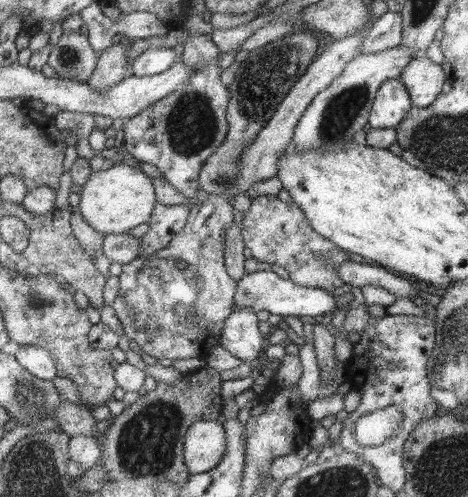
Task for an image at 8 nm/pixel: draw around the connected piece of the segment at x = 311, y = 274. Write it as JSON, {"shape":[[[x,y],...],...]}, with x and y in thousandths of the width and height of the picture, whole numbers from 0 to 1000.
{"shape":[[[560,392],[536,400],[536,412],[519,427],[515,465],[526,499],[534,499],[538,515],[556,527],[590,533],[611,541],[620,551],[624,569],[654,579],[688,579],[697,586],[714,586],[731,577],[737,569],[722,557],[722,539],[733,527],[748,525],[739,503],[718,495],[714,487],[675,467],[660,453],[660,443],[647,431],[643,419],[632,408],[611,408],[594,394]]]}

